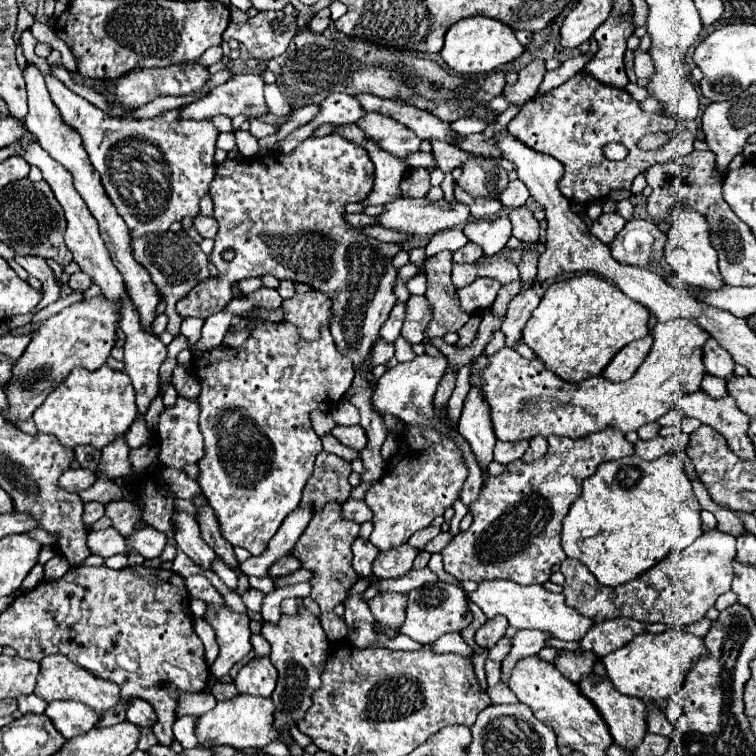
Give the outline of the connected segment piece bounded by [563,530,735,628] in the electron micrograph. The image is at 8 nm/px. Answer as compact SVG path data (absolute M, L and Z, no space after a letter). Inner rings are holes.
M707 530L691 546L669 554L663 562L655 564L639 578L625 582L617 588L599 584L595 576L579 560L567 558L563 562L563 576L565 576L563 594L571 608L579 610L593 622L629 616L649 624L661 622L673 628L683 628L687 624L701 620L705 612L713 608L715 600L731 588L733 558L735 558L735 538L721 530Z

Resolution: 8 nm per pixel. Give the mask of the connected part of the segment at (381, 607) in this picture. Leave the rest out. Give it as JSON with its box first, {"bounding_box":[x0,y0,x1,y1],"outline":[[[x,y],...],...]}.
{"bounding_box":[369,592,407,632],"outline":[[[379,592],[373,600],[369,600],[369,608],[371,608],[375,620],[383,628],[389,628],[389,630],[395,630],[395,632],[403,626],[405,606],[407,606],[407,596],[405,594]]]}

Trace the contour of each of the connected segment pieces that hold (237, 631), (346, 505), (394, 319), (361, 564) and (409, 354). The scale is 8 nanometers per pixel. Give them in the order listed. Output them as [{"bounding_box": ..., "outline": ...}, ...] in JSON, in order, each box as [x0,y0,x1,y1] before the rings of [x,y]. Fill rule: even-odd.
[{"bounding_box":[205,606,251,680],"outline":[[[207,606],[205,620],[215,628],[217,642],[221,648],[217,660],[211,664],[211,674],[221,680],[225,674],[229,674],[233,664],[237,664],[251,652],[249,618],[245,614],[233,612],[229,606],[219,610]]]},{"bounding_box":[341,498,373,524],"outline":[[[349,498],[349,500],[343,502],[343,506],[341,506],[341,516],[343,516],[345,520],[353,520],[353,522],[363,524],[363,522],[367,522],[367,520],[373,518],[373,512],[369,510],[369,506],[367,506],[363,500],[353,500],[353,498]]]},{"bounding_box":[381,304,405,344],"outline":[[[397,304],[381,328],[381,340],[385,340],[387,344],[393,344],[401,334],[403,320],[405,320],[405,304]]]},{"bounding_box":[353,538,379,578],"outline":[[[357,538],[353,542],[353,570],[361,578],[371,578],[371,564],[377,554],[379,554],[379,550],[371,542]]]},{"bounding_box":[395,338,417,362],"outline":[[[399,338],[397,342],[395,342],[395,358],[397,358],[397,362],[409,362],[409,360],[413,360],[417,354],[413,352],[413,348],[411,348],[411,344],[405,340],[405,338]]]}]

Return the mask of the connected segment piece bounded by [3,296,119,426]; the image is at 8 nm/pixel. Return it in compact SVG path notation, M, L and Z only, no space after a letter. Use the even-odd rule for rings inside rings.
M89 298L59 314L45 320L37 332L33 332L33 340L23 352L23 356L13 364L11 382L3 388L7 396L7 408L3 408L3 416L9 424L17 424L21 420L29 420L33 412L41 406L47 394L59 386L73 368L83 366L85 370L97 370L105 364L111 348L115 346L115 330L117 330L117 304L105 298Z

